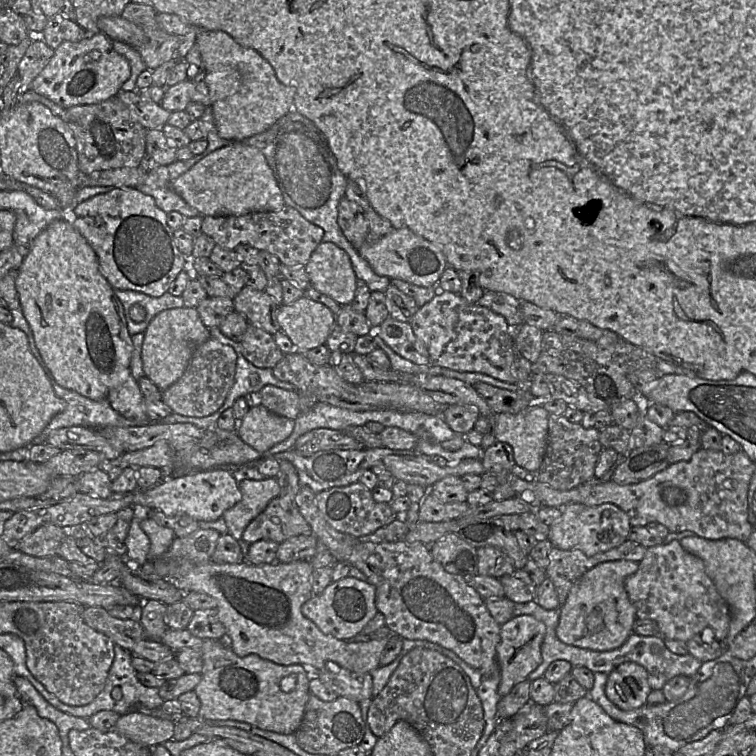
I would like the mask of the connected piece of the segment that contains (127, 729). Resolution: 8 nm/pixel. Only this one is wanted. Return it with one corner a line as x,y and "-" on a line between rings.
139,712
121,715
113,728
127,739
149,748
172,739
174,729
172,718
159,718

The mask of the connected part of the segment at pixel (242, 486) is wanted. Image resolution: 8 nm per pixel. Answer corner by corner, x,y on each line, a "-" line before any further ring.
265,478
259,481
249,479
243,480
239,484
239,490
242,499
232,508
225,511
222,516
228,528
228,534
237,541
242,538
247,525
266,508
272,499
278,497
280,488
276,478

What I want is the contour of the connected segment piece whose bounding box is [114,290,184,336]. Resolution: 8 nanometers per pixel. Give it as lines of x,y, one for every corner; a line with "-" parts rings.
114,290
123,305
130,336
145,332
150,321
160,312
184,307
181,296
173,296
169,292
159,297
151,297
132,290

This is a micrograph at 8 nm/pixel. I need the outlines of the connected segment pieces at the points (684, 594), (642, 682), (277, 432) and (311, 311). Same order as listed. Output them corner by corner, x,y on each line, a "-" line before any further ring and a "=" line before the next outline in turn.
679,541
646,548
635,573
625,580
625,589
635,608
637,619
655,622
658,635
687,641
709,628
717,641
723,641
729,631
731,613
728,604
717,591
705,571
703,561
682,548
=
624,662
608,674
605,694
622,710
642,707
651,691
646,669
637,663
=
261,404
248,409
238,421
236,433
241,440
260,453
288,438
295,421
279,416
=
303,296
291,304
279,306
277,321
280,331
287,335
296,348
306,351
325,344
336,324
336,316
322,303

